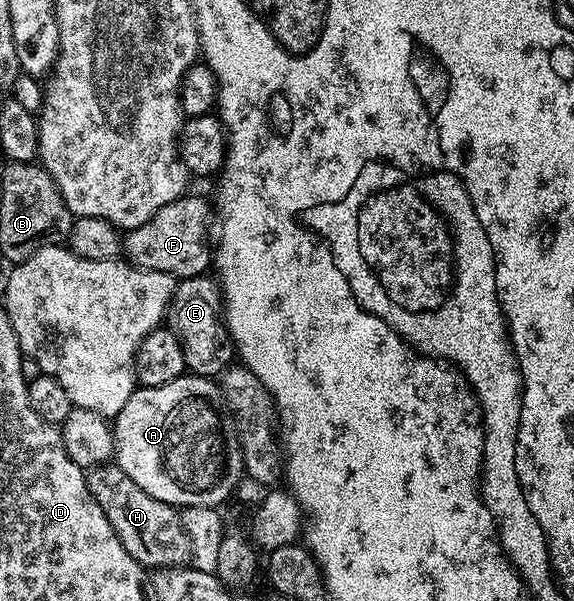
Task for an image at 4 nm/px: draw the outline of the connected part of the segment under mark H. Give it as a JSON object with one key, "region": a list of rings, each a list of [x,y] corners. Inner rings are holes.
{"region":[[[107,462],[89,469],[86,472],[86,485],[100,510],[104,510],[112,530],[116,530],[124,550],[128,550],[128,554],[132,554],[139,564],[147,569],[165,570],[185,565],[191,559],[189,538],[181,525],[179,509],[152,498],[152,494],[144,494],[144,490],[140,490],[140,486],[136,486],[136,482],[132,482],[132,478],[128,478],[117,463]]]}

